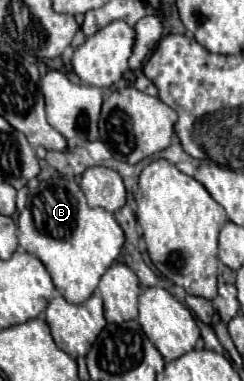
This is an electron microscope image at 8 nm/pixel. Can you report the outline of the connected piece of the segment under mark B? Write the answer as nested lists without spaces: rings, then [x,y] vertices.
[[[52,176],[30,190],[26,208],[18,218],[20,246],[42,260],[50,272],[56,290],[72,304],[88,300],[102,274],[118,260],[124,246],[124,232],[114,216],[104,208],[90,208],[80,186],[74,180]]]

